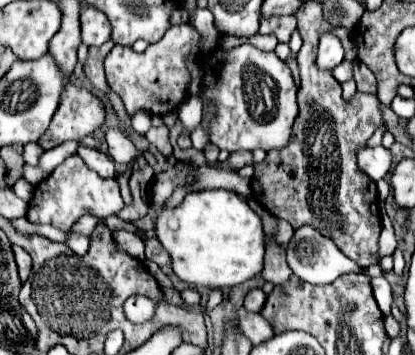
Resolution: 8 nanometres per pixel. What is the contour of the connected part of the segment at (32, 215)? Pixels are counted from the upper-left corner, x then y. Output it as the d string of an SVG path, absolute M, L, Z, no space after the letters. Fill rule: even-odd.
M79 156L67 158L59 164L41 184L35 186L33 200L29 204L27 220L33 224L51 224L59 230L69 230L79 216L93 212L97 218L107 218L123 208L123 198L119 194L117 178L101 178L97 172L89 170Z

